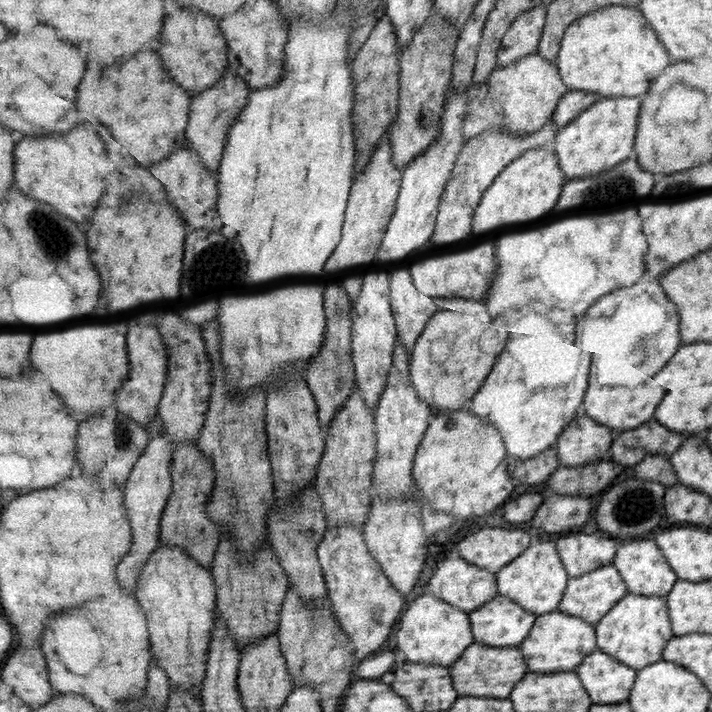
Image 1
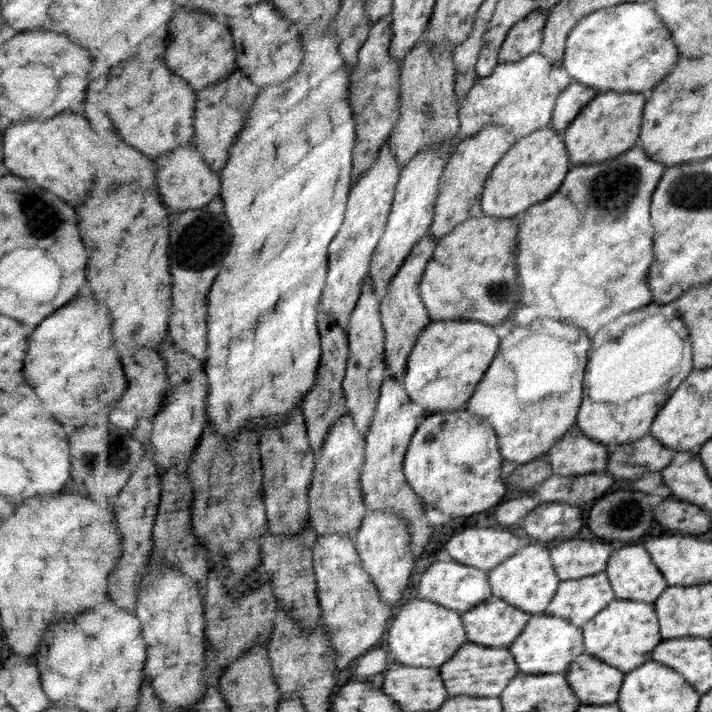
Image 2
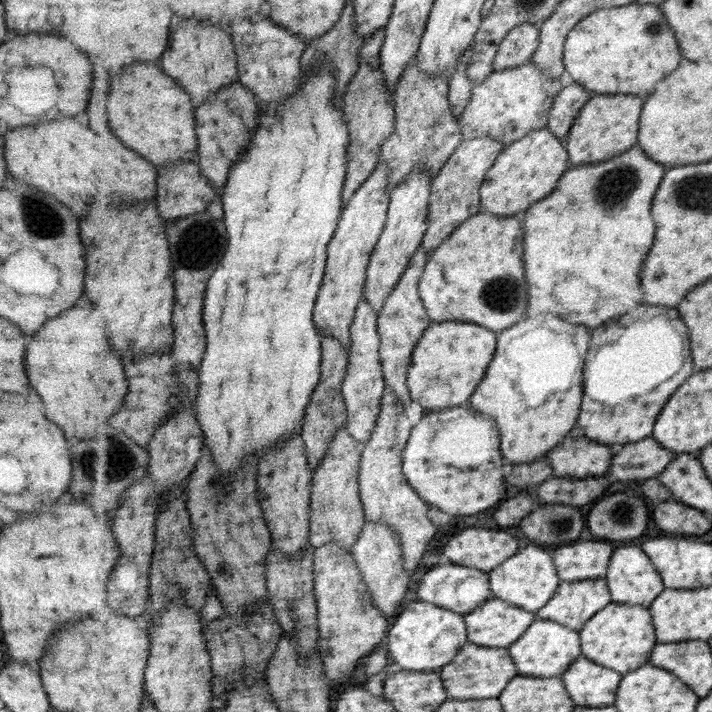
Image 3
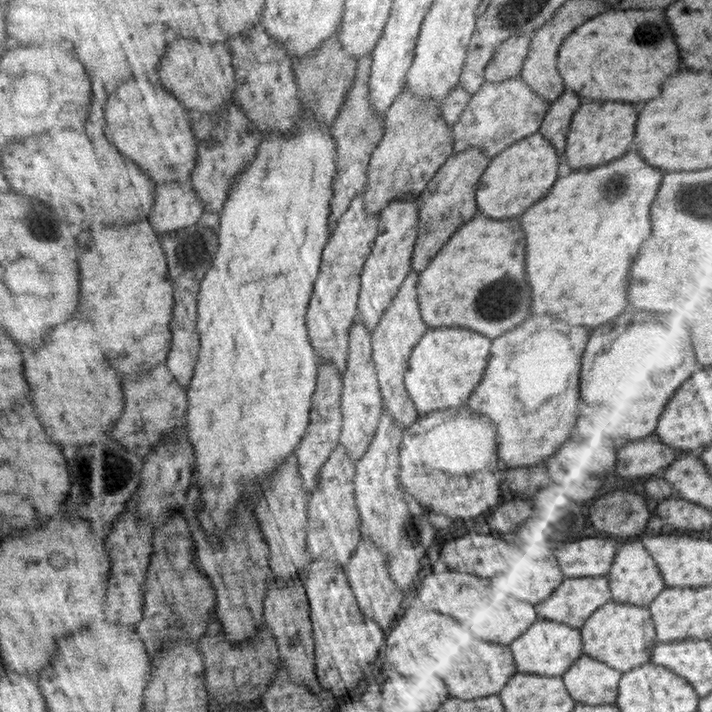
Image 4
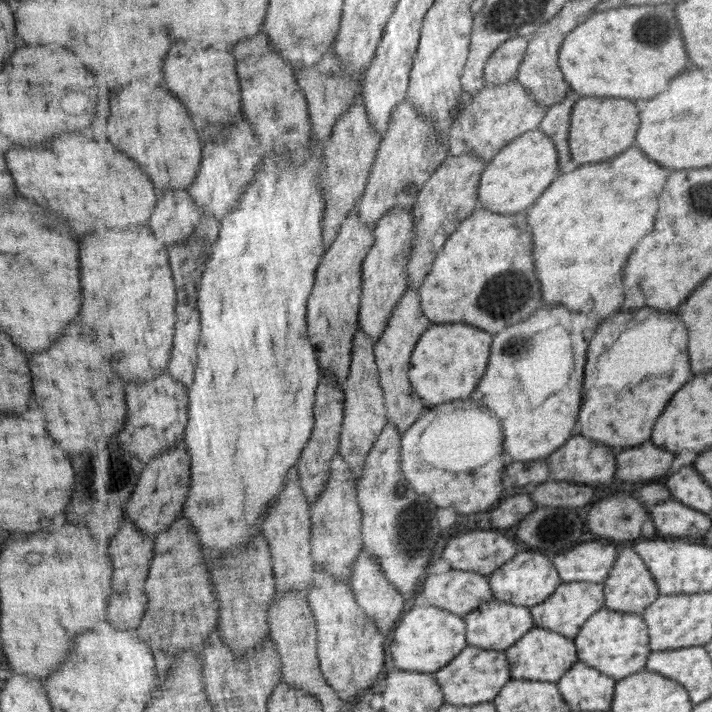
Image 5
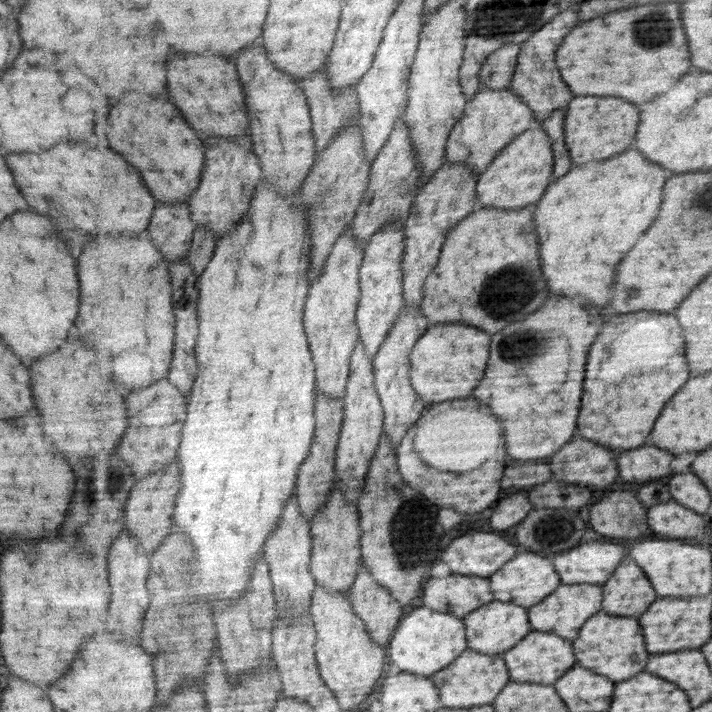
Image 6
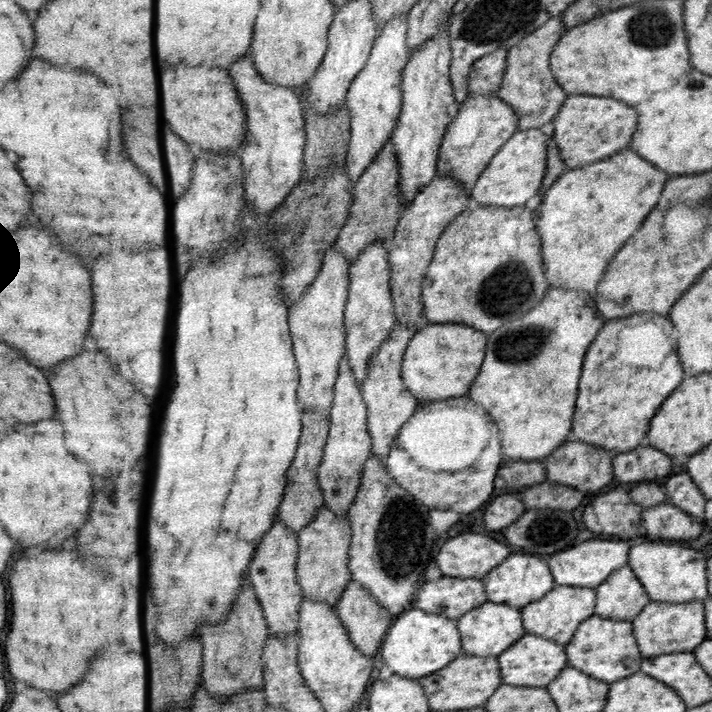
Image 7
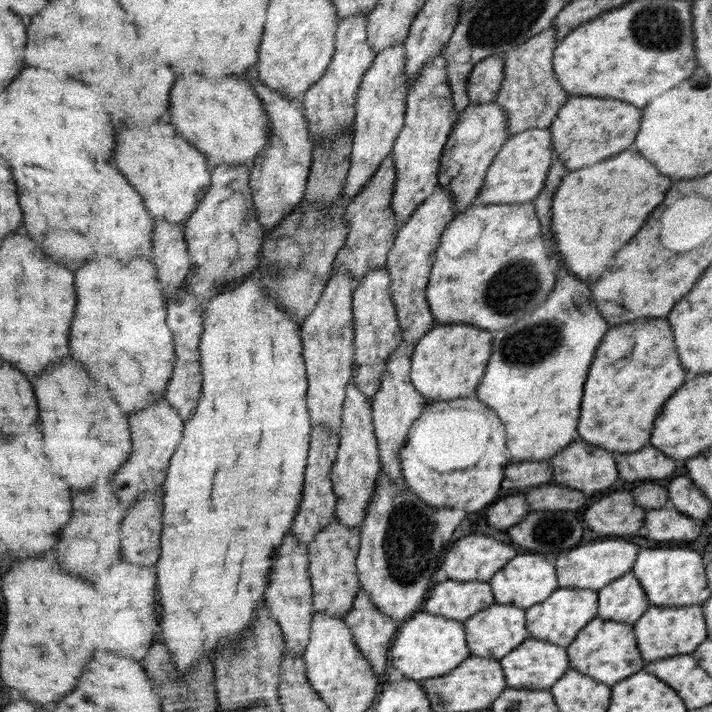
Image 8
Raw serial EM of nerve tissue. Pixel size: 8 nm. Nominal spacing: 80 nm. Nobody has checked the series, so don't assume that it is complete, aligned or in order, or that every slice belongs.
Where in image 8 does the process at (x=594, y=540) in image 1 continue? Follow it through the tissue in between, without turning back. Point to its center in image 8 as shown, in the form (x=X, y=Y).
(x=592, y=568)

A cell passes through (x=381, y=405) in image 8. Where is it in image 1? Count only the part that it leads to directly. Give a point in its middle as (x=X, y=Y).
(x=414, y=302)

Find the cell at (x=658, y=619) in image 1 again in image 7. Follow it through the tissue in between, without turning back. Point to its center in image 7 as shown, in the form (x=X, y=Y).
(x=605, y=648)

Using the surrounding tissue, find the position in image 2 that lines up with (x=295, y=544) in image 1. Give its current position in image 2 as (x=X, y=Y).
(x=287, y=546)

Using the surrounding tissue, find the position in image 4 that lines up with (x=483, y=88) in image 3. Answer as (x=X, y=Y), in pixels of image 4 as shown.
(x=480, y=93)

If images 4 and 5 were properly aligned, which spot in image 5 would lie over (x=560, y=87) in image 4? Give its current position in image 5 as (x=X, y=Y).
(x=563, y=82)

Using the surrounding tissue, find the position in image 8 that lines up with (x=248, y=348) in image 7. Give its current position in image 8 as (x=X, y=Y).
(x=265, y=348)

